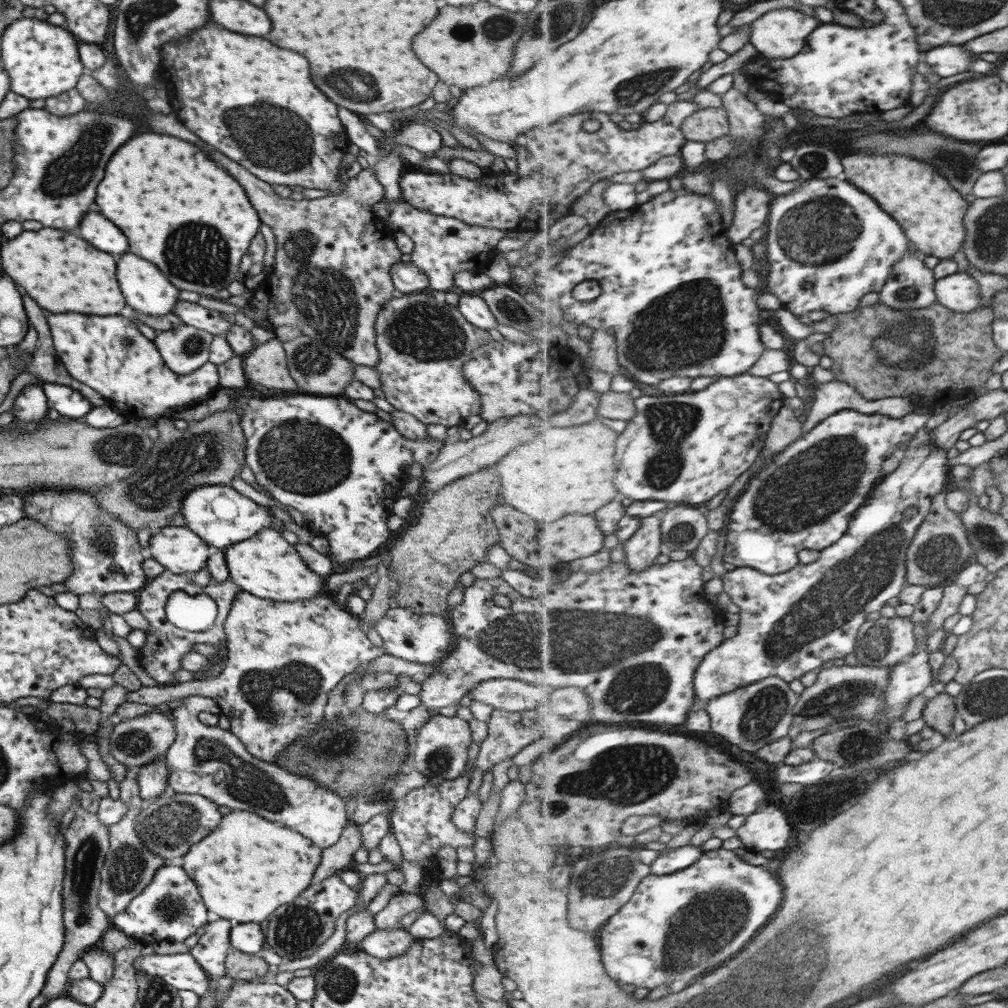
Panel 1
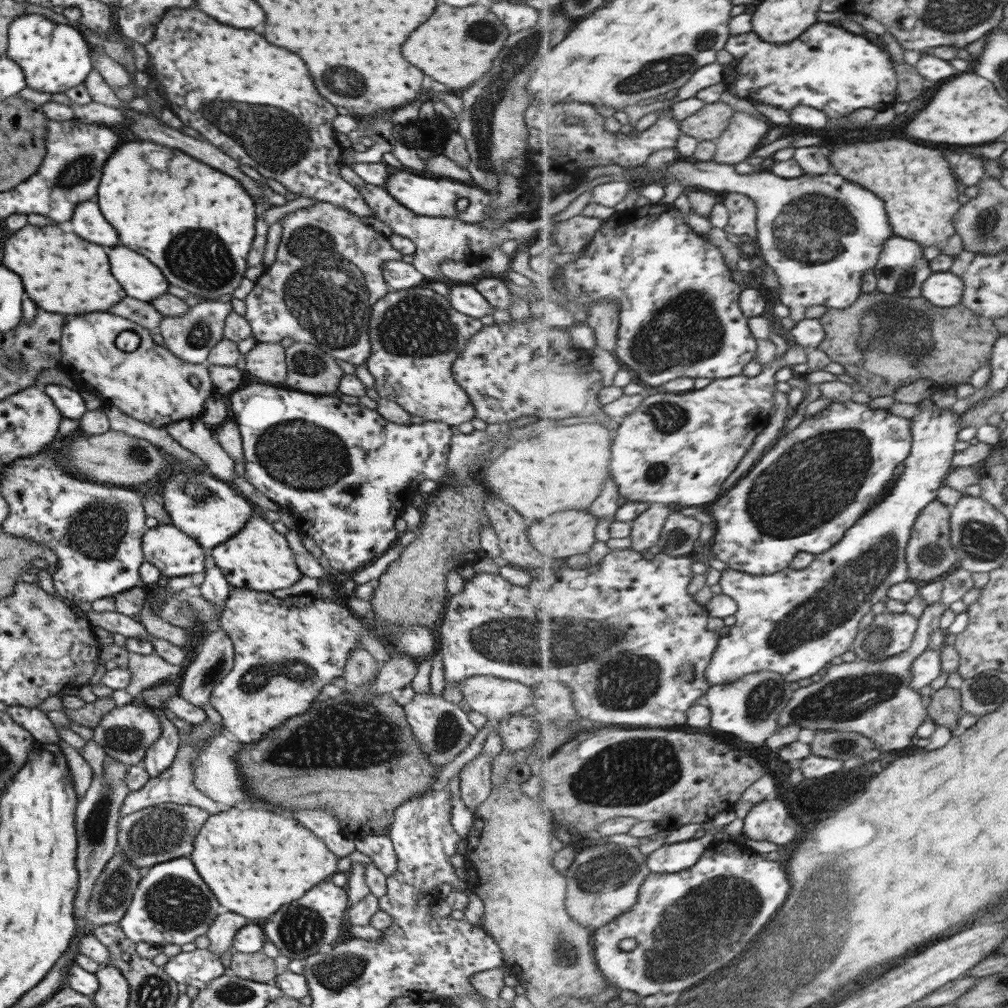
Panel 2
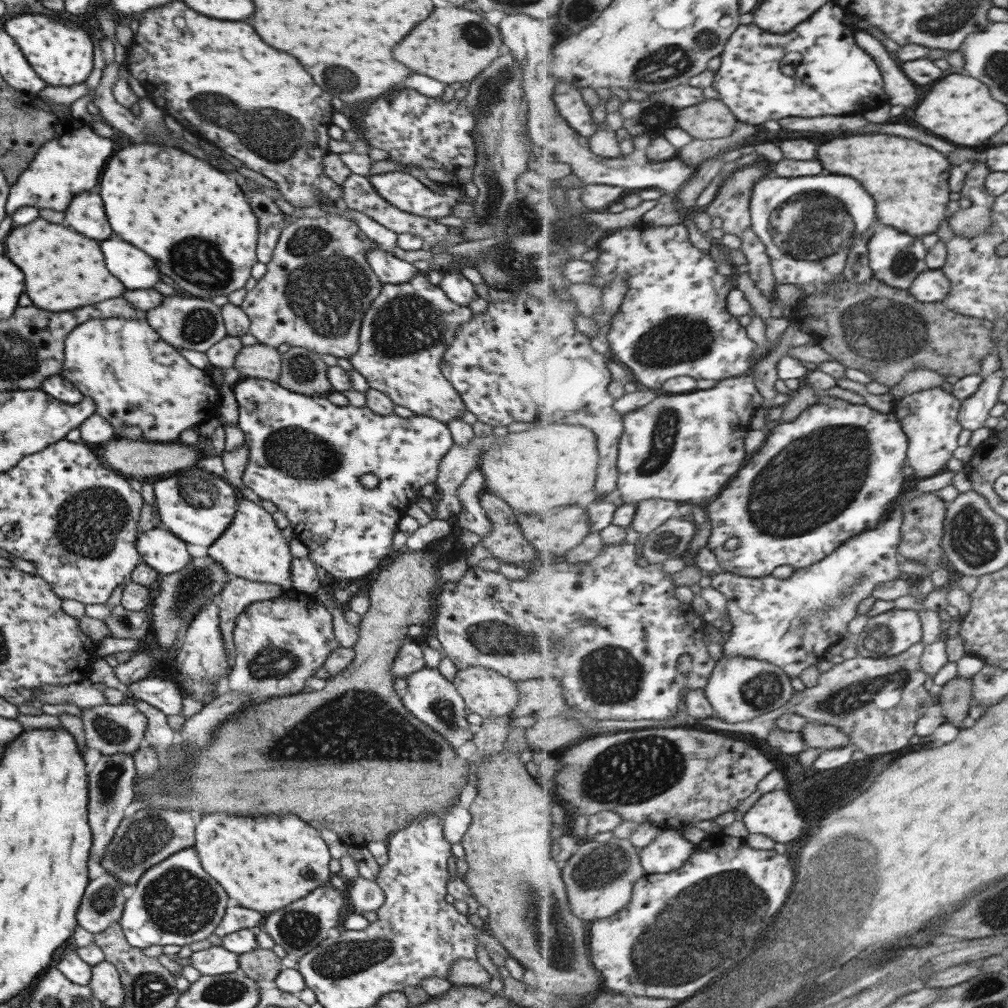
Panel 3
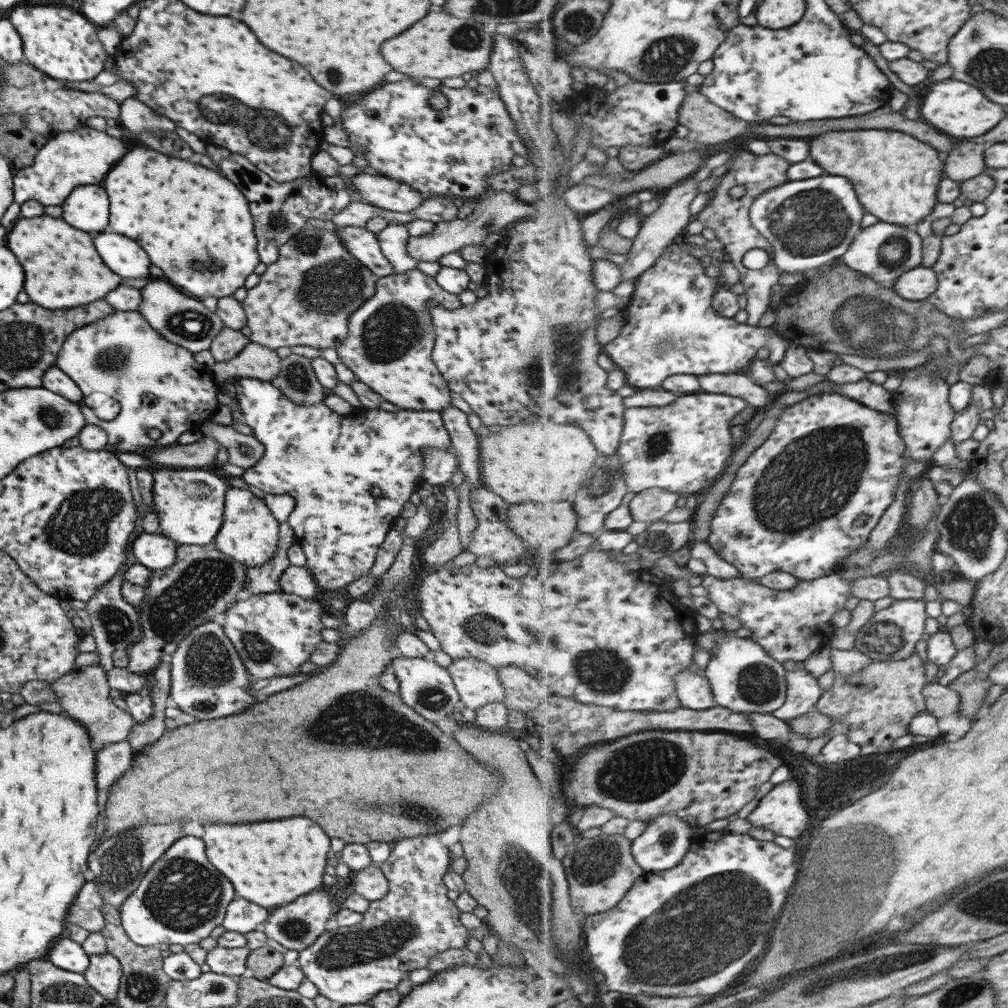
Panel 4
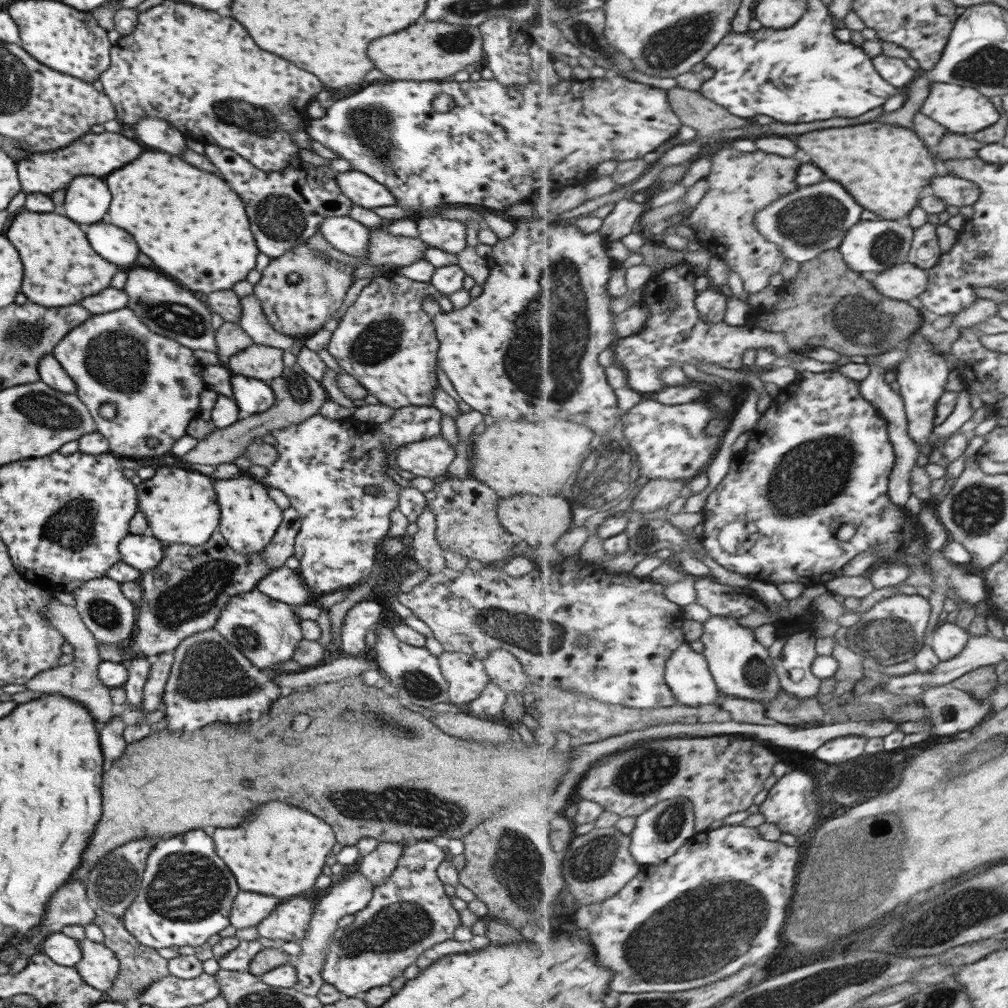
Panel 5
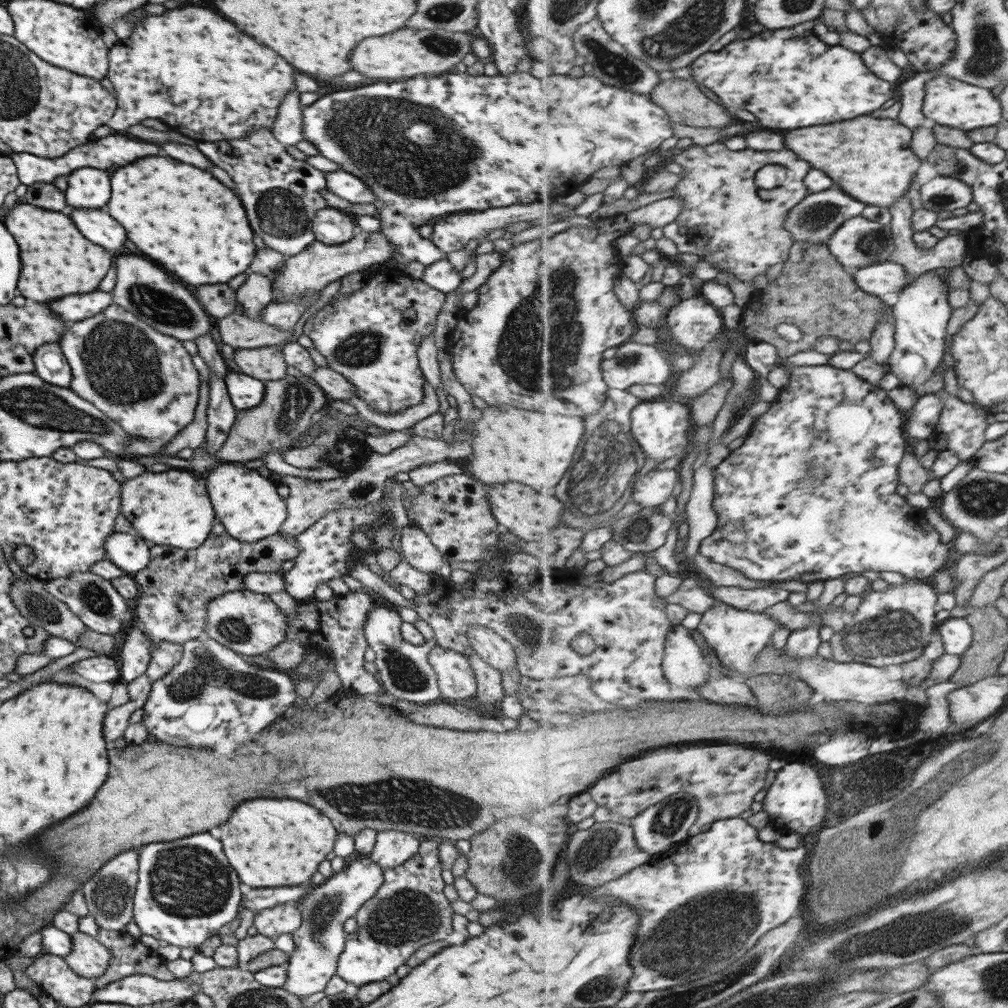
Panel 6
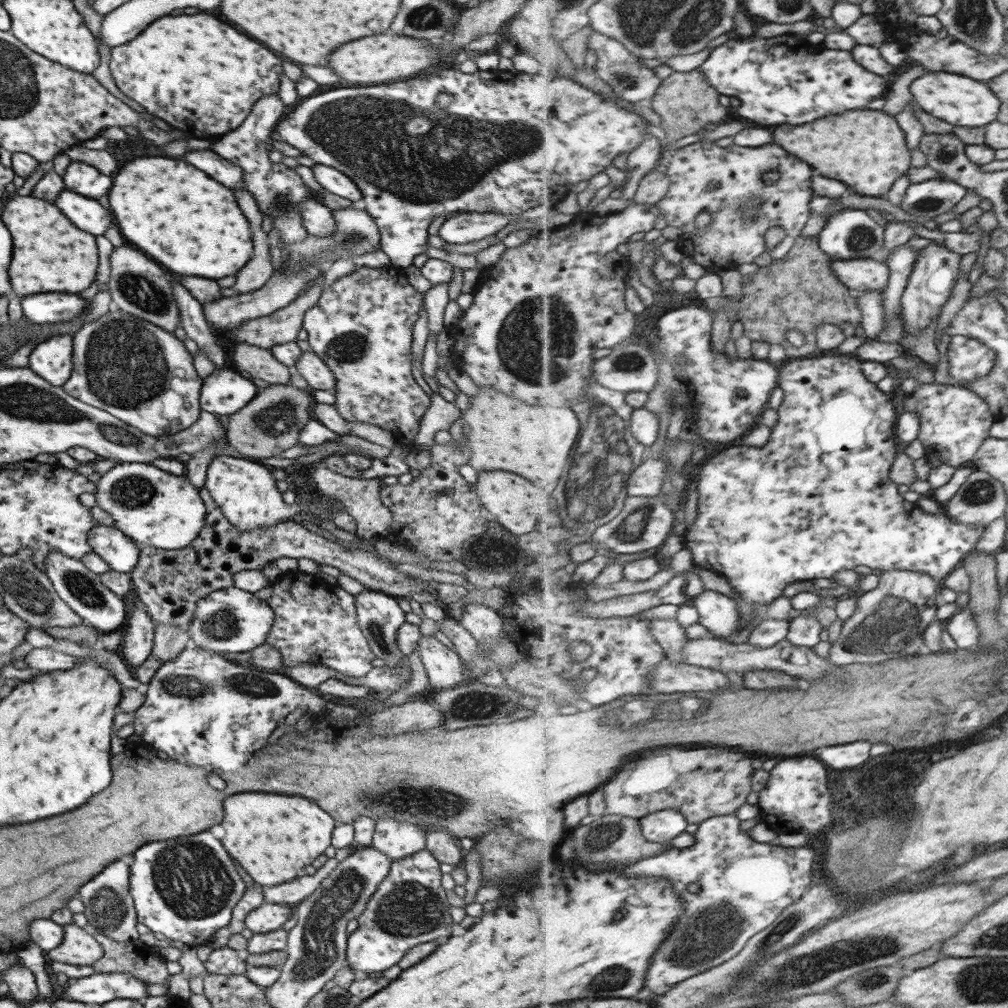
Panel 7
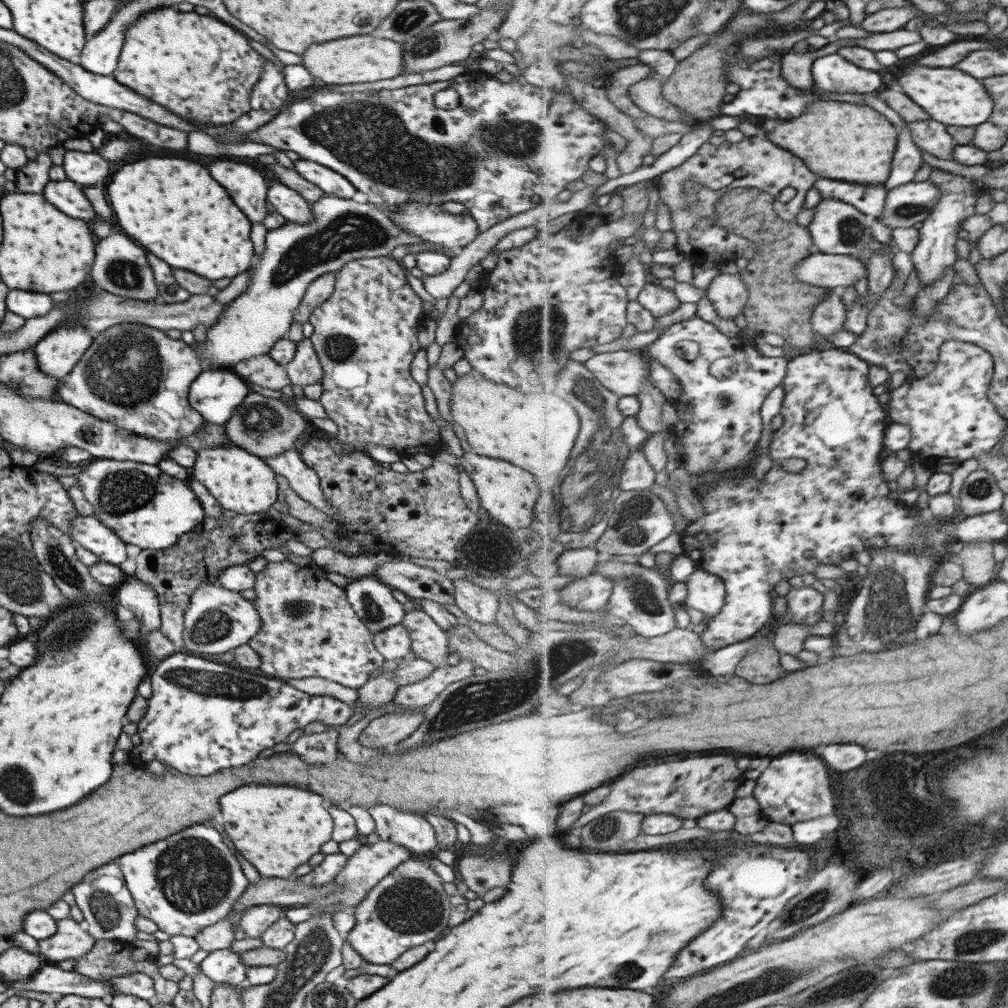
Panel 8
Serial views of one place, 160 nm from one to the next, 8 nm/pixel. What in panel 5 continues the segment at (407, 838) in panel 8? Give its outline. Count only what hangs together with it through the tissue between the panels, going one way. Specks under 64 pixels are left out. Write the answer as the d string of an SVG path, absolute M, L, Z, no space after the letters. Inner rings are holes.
M378 842L375 850L361 857L357 872L363 874L367 880L371 880L374 886L380 885L391 875L403 847L402 842Z

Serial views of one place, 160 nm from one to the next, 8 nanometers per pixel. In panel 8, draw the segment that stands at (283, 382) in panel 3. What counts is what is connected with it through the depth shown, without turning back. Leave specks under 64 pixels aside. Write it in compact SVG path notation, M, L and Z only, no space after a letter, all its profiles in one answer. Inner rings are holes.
M250 393L245 396L224 423L227 438L231 443L261 458L273 458L289 450L305 430L307 418L294 405L285 403L285 398L265 398L261 394Z

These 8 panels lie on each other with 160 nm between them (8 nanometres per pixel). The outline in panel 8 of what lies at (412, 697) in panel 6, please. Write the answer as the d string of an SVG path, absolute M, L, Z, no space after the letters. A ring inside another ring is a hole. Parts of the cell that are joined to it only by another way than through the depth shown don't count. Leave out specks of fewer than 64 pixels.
M371 575L348 582L344 587L347 603L369 634L377 634L403 620L402 605L392 596L392 589Z

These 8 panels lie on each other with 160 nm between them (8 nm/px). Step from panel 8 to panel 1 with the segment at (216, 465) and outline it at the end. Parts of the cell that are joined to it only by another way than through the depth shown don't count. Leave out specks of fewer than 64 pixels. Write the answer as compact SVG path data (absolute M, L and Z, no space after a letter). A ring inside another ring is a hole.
M261 529L253 536L229 545L222 551L230 581L252 596L273 602L297 602L327 594L326 577L311 572L297 554L294 545L281 538L274 529Z

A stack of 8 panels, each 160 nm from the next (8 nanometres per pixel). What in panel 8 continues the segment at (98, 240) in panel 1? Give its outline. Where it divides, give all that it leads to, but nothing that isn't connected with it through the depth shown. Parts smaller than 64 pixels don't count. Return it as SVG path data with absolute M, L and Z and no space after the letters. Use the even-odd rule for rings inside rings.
M97 128L86 139L91 144L91 153L67 150L63 154L61 164L67 180L79 185L81 189L87 187L87 184L89 186L99 184L107 176L107 163L97 155L97 148L101 146L102 140L104 140L103 131Z

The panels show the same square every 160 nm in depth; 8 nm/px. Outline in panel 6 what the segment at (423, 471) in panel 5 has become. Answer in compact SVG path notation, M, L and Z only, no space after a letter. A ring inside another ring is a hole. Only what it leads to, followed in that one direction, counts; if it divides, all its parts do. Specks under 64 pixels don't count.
M413 435L409 441L405 442L405 445L387 454L380 455L371 452L358 469L345 474L343 477L315 482L271 472L276 484L283 484L289 489L288 497L284 500L286 517L278 532L293 537L303 532L308 526L318 522L322 516L332 510L365 506L372 502L378 502L382 498L383 480L392 478L396 472L407 473L412 468L426 465L428 462L439 462L441 460L454 462L457 458L469 456L471 452L468 439L461 436L453 442L446 442L442 439L442 436L440 438L423 438Z

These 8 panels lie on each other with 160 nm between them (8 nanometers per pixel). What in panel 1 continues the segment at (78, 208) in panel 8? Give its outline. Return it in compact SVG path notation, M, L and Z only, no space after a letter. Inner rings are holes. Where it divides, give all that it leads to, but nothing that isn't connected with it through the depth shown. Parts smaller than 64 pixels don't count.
M121 254L117 258L117 284L121 288L121 294L125 296L127 306L135 309L144 315L163 316L172 312L172 306L179 300L177 299L178 289L175 288L162 274L147 260L141 260L133 254Z

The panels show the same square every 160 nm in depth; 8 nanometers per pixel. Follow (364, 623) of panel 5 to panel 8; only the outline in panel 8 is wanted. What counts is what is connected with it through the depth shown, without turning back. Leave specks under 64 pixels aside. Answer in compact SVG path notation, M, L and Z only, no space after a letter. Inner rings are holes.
M287 560L268 562L263 570L254 572L254 577L255 599L250 602L259 615L261 628L249 640L247 646L257 652L261 659L256 670L258 673L280 680L319 677L347 688L358 689L363 686L373 670L382 667L384 659L372 643L372 635L350 608L344 589L327 580L322 568L301 567Z

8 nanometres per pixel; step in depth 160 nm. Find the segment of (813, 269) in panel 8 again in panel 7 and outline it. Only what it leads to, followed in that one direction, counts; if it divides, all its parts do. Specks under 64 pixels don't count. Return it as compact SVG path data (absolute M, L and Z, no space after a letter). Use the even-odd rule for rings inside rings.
M871 258L834 260L833 273L843 284L854 291L870 291L887 288L891 270L885 263Z

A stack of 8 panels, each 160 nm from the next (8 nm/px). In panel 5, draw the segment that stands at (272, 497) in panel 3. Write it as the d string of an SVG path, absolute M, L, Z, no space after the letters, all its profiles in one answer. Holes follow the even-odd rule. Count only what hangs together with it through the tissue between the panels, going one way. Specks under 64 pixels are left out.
M231 375L230 386L232 399L238 410L243 410L251 416L266 411L273 404L273 392L267 382L241 375ZM433 406L401 407L395 409L393 416L383 424L359 422L353 416L327 419L317 413L299 424L292 424L287 430L270 432L269 435L277 442L274 447L278 455L275 462L267 466L267 475L257 481L267 488L281 490L290 506L297 511L300 527L294 538L293 555L299 561L297 573L309 596L337 591L339 586L357 583L359 578L371 575L375 553L389 528L389 512L398 506L398 490L401 488L385 473L387 449L383 449L383 444L396 453L403 444L439 435L440 420L441 413ZM365 486L376 486L378 491L367 494L363 491Z

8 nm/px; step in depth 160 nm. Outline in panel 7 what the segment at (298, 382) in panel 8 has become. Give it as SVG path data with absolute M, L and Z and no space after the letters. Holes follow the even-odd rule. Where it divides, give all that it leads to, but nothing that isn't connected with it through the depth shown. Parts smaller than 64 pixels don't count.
M313 351L302 352L292 369L307 382L310 390L332 391L335 388L332 372Z

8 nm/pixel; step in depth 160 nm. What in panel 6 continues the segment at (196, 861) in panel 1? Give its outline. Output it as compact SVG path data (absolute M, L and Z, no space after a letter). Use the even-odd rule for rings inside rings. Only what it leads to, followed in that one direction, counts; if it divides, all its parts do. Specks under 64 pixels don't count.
M257 798L233 808L229 820L219 826L223 852L239 880L251 888L271 888L308 884L317 862L332 851L336 830L331 822L297 800Z

